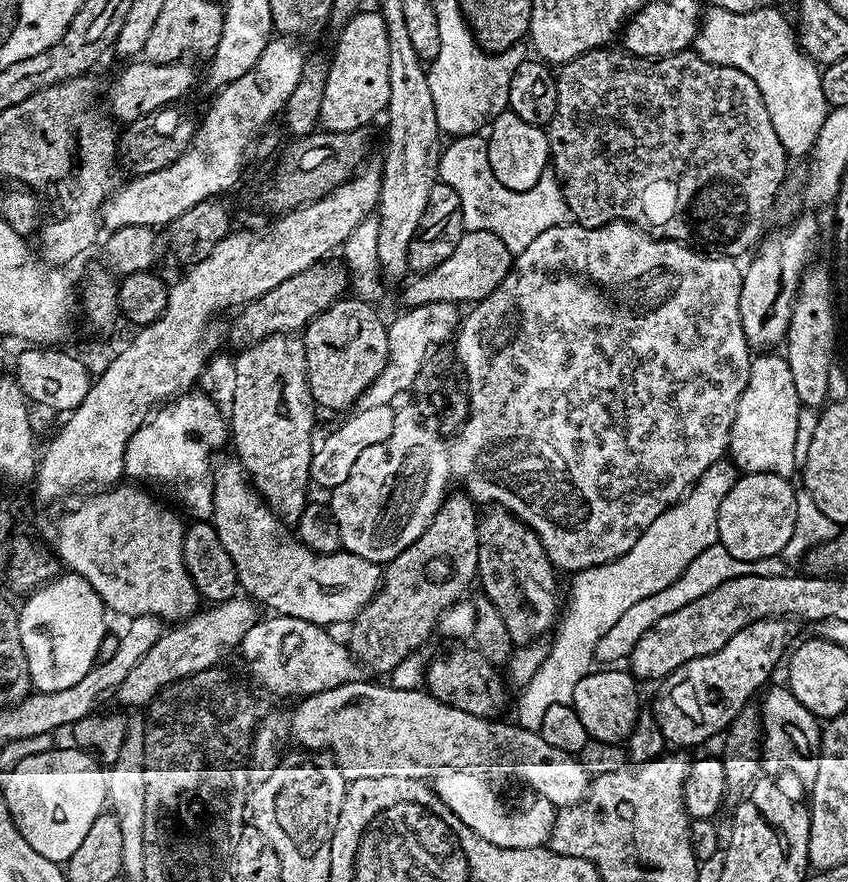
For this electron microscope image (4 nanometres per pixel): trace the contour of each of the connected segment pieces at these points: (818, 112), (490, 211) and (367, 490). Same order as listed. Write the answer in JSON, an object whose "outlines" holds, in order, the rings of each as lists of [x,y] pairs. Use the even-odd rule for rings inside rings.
{"outlines":[[[[709,7],[703,13],[698,25],[694,41],[694,51],[706,62],[730,66],[734,70],[742,70],[758,86],[762,94],[762,102],[766,102],[766,110],[770,114],[770,122],[774,122],[774,134],[778,134],[778,142],[782,142],[784,151],[789,157],[804,158],[809,153],[804,149],[804,136],[818,138],[822,130],[822,122],[826,122],[830,106],[822,94],[820,81],[821,69],[817,61],[808,56],[800,47],[794,28],[784,21],[784,16],[779,7],[759,8],[753,12],[731,12],[721,8]]],[[[480,134],[457,136],[443,145],[438,156],[438,180],[446,186],[454,186],[458,198],[462,198],[462,222],[467,231],[486,230],[502,238],[504,245],[514,254],[526,250],[542,230],[550,230],[555,224],[567,224],[570,220],[568,204],[555,171],[545,171],[542,179],[530,190],[510,190],[498,182],[490,166],[487,139]]],[[[366,446],[366,450],[358,453],[347,465],[348,477],[345,480],[343,477],[330,492],[330,507],[338,522],[343,551],[353,552],[381,566],[416,541],[412,536],[398,536],[398,522],[382,522],[382,510],[374,510],[382,500],[384,476],[388,476],[384,464],[388,464],[388,460],[380,460],[380,448]]]]}

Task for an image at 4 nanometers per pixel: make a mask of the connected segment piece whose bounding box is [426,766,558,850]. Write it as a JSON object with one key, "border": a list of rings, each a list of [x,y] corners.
{"border":[[[474,766],[430,768],[426,772],[426,783],[451,812],[458,814],[458,818],[462,818],[462,822],[466,822],[466,826],[470,826],[470,830],[478,834],[478,838],[486,838],[486,842],[494,842],[494,846],[514,850],[547,845],[548,835],[556,824],[557,805],[551,804],[546,798],[536,796],[525,808],[520,808],[517,812],[507,812],[484,774]]]}

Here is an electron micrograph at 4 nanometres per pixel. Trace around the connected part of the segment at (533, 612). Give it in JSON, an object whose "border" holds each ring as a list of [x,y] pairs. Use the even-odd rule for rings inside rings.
{"border":[[[488,510],[488,511],[496,511],[496,512],[488,512],[479,517],[478,527],[476,533],[478,534],[478,566],[476,567],[476,571],[478,573],[479,579],[482,581],[488,580],[493,576],[496,581],[493,584],[488,584],[485,588],[482,588],[483,595],[488,597],[488,600],[491,604],[496,607],[498,610],[498,614],[502,614],[502,622],[506,622],[506,630],[510,634],[510,638],[512,639],[513,645],[524,646],[529,642],[535,641],[534,639],[538,634],[547,630],[548,627],[551,629],[553,624],[557,621],[558,618],[558,608],[556,612],[556,588],[552,584],[548,584],[552,580],[552,575],[554,575],[554,569],[551,562],[548,560],[548,552],[542,546],[542,542],[538,537],[536,537],[535,532],[532,531],[531,528],[528,527],[527,524],[524,524],[521,520],[517,520],[515,515],[511,511],[508,510]]]}

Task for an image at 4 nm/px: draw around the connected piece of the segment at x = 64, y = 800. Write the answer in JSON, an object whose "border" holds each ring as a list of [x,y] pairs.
{"border":[[[53,746],[47,752],[21,756],[2,776],[2,799],[14,826],[42,858],[58,865],[67,862],[74,850],[82,846],[82,838],[94,826],[94,818],[105,811],[107,801],[105,769],[87,752],[75,746],[67,747]]]}

